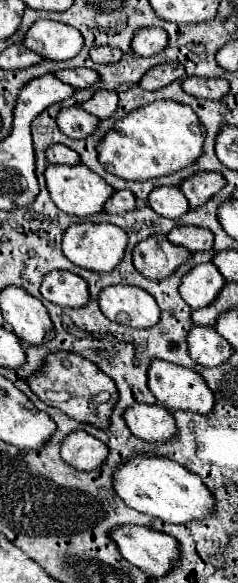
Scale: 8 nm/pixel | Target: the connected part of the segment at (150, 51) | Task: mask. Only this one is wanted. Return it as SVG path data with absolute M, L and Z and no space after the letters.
M142 28L132 40L132 50L138 56L154 56L168 44L168 34L162 28Z

